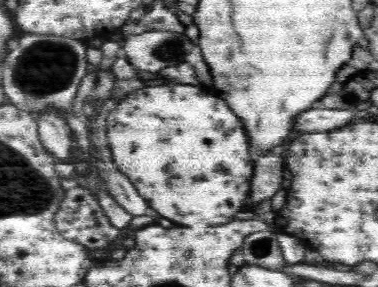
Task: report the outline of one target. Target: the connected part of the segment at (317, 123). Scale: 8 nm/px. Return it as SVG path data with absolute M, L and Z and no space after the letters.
M310 108L302 112L298 118L298 130L300 132L320 132L320 130L334 130L340 126L346 126L354 118L352 110L318 110Z

